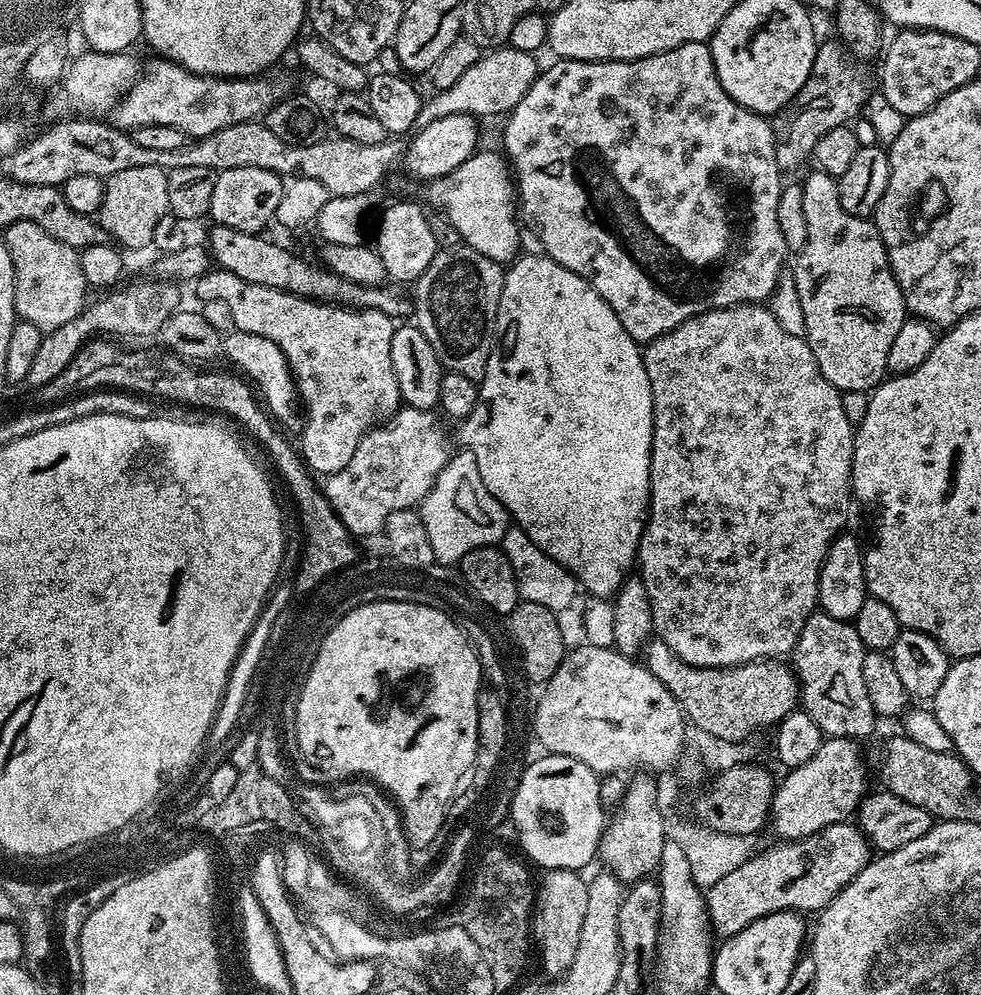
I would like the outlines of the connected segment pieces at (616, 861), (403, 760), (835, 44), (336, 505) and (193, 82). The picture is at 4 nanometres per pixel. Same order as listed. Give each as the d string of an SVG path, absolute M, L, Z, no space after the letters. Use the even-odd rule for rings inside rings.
M636 774L631 777L628 789L620 800L620 809L611 813L600 836L598 860L620 882L635 882L651 877L659 869L664 842L663 818L658 808L658 789L651 775ZM633 779L633 780L632 780Z
M369 600L365 603L358 605L354 609L350 609L342 619L333 626L326 634L326 638L322 642L322 646L318 650L318 654L314 658L314 662L310 666L307 676L304 677L304 685L302 686L302 692L296 702L296 747L304 747L308 751L308 756L314 765L321 764L321 766L330 766L332 772L349 772L352 778L367 778L372 784L379 786L391 799L394 801L396 807L398 807L400 816L404 823L404 835L407 836L407 843L416 847L416 850L424 850L427 844L432 844L436 840L436 835L440 832L440 823L449 819L450 809L453 804L458 791L458 786L465 783L466 770L472 767L473 747L478 744L478 694L482 691L482 671L481 664L475 649L472 647L472 643L465 636L463 630L453 622L448 615L442 610L433 608L431 604L415 604L414 602L390 602L389 600Z
M831 38L817 47L814 54L814 66L810 70L810 78L798 90L798 94L789 104L771 117L770 123L774 142L776 143L776 161L781 170L796 168L808 157L811 157L813 146L834 126L848 124L861 115L864 104L868 100L870 87L868 80L852 64L844 64L850 60L839 39Z
M401 407L387 417L386 422L369 428L358 442L350 462L323 481L322 487L328 501L338 514L338 518L342 518L344 525L352 531L353 537L372 536L375 532L377 535L383 529L386 518L390 518L394 510L416 508L424 499L425 492L432 487L433 480L446 466L450 455L448 436L440 429L439 419L441 420L441 417L435 411Z
M152 58L148 65L143 65L131 88L116 101L110 120L125 130L138 126L174 126L174 130L182 130L188 138L214 134L214 130L222 130L222 126L263 117L289 95L287 82L272 75L251 78L203 76L186 70L173 60Z

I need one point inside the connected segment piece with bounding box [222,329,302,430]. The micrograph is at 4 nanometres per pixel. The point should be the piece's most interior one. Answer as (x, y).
(257, 358)

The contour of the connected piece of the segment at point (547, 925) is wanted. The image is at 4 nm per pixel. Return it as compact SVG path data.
M571 868L547 869L542 880L542 888L536 892L532 934L536 946L540 948L540 958L545 972L550 978L564 974L574 960L578 950L578 937L581 933L586 907L589 902L587 879L579 871Z

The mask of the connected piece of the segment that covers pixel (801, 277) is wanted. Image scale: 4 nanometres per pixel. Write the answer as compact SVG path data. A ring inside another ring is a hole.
M812 170L802 180L802 212L806 214L808 233L806 242L798 249L797 256L800 257L796 260L794 275L798 302L802 302L803 337L807 340L814 354L814 362L818 362L818 370L822 370L826 382L833 384L839 392L858 390L871 393L888 372L886 354L890 354L890 346L894 343L898 330L902 330L906 309L902 290L888 264L888 252L884 249L875 223L844 209L836 181L837 177L828 176L819 170Z

